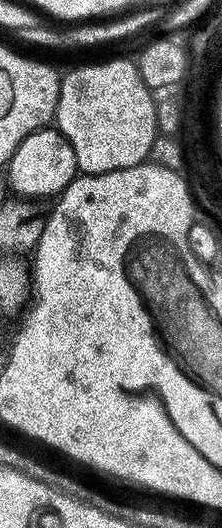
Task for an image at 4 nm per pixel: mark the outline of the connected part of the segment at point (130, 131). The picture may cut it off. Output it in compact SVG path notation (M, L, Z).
M113 59L110 63L93 63L90 67L77 67L64 72L61 92L57 98L55 126L65 140L75 149L78 172L86 175L102 175L146 162L153 150L158 132L159 112L153 104L154 92L144 83L138 64L125 59Z

